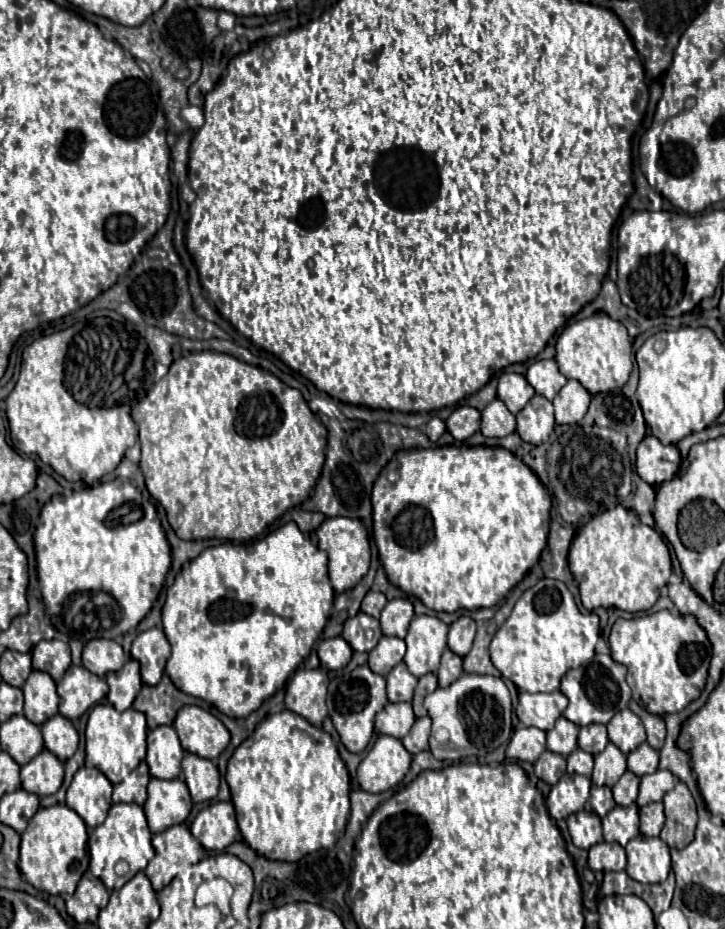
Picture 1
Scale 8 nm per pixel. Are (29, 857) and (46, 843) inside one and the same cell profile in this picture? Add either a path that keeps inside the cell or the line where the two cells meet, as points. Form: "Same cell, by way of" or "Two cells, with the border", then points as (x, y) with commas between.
Same cell, by way of (39, 853)

